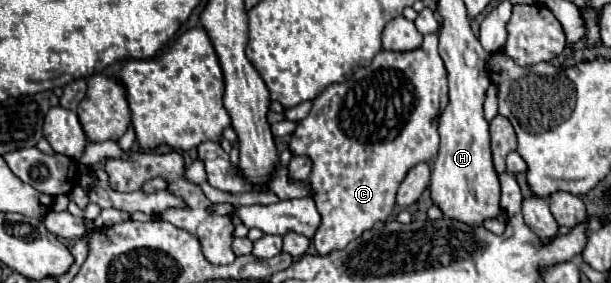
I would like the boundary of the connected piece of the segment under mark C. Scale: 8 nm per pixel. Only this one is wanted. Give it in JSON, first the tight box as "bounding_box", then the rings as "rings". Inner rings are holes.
{"bounding_box":[289,34,447,254],"rings":[[[427,34],[423,44],[411,52],[379,50],[369,66],[359,68],[343,84],[331,84],[313,100],[311,112],[297,122],[289,150],[293,156],[307,156],[313,164],[309,186],[321,214],[321,226],[313,238],[319,254],[343,250],[351,240],[371,230],[375,222],[385,222],[391,216],[395,192],[405,174],[415,164],[431,162],[437,156],[439,134],[435,122],[443,106],[447,106],[447,72],[437,52],[437,34]]]}

